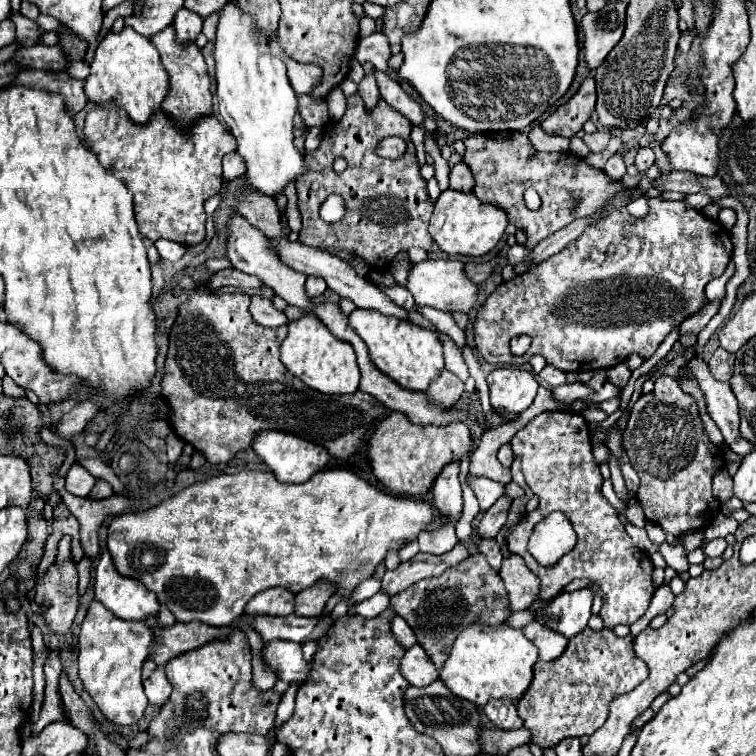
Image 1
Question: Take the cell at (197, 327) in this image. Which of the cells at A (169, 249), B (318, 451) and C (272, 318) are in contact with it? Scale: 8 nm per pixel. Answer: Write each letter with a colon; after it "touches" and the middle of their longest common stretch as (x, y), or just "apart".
A: apart
B: touches (293, 434)
C: touches (257, 322)

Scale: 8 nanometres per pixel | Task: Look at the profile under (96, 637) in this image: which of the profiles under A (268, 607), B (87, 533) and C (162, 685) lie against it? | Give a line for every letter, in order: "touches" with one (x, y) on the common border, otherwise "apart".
A: apart
B: apart
C: touches (145, 693)

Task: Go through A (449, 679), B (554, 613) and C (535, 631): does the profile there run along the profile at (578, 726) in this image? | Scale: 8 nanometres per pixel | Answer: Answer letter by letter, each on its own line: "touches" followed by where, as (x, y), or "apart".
A: touches (531, 681)
B: touches (578, 632)
C: touches (557, 657)

